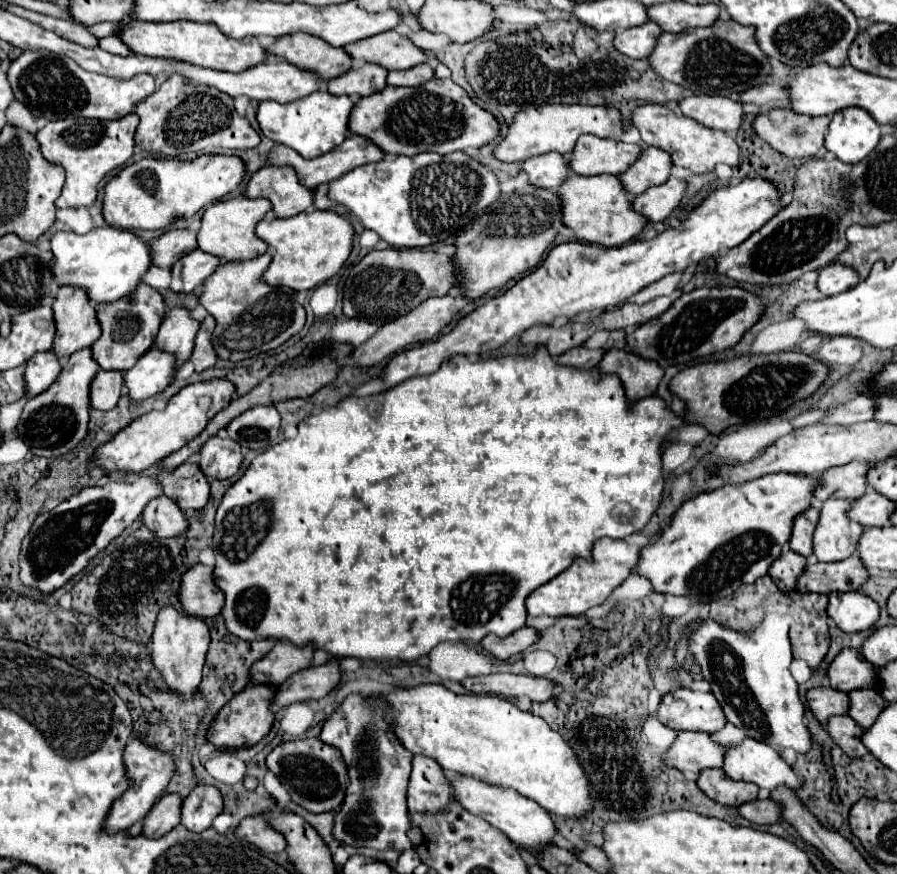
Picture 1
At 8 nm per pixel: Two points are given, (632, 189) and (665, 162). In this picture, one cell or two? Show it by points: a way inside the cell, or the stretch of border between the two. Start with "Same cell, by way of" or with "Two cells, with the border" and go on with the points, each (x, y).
Same cell, by way of (648, 166)

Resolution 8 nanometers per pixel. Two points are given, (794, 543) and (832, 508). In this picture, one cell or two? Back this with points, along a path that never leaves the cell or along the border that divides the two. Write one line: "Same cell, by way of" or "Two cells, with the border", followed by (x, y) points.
Two cells, with the border (812, 554), (812, 538), (815, 527), (817, 526), (819, 520), (820, 507)

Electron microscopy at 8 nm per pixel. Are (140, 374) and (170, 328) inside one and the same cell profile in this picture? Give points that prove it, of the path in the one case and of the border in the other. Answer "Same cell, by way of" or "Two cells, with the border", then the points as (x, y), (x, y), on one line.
Two cells, with the border (154, 344), (159, 349), (164, 349), (165, 351), (169, 351), (169, 353), (176, 354), (178, 359), (178, 369)

